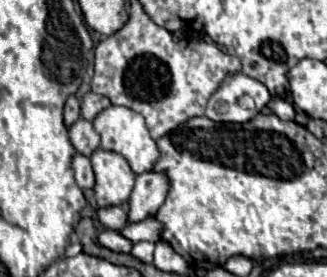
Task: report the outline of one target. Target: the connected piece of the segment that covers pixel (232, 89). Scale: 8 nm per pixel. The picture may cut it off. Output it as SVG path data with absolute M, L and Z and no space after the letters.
M228 73L220 87L212 93L204 115L220 123L246 123L254 119L254 111L248 111L238 105L238 99L242 95L250 95L258 111L262 111L262 107L266 107L270 101L270 93L260 81L250 79L244 73Z

